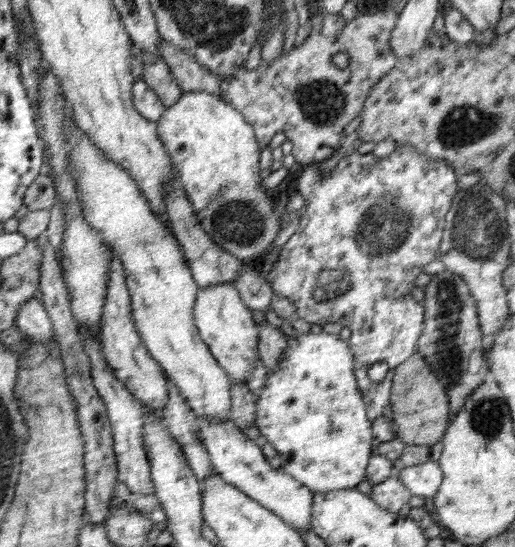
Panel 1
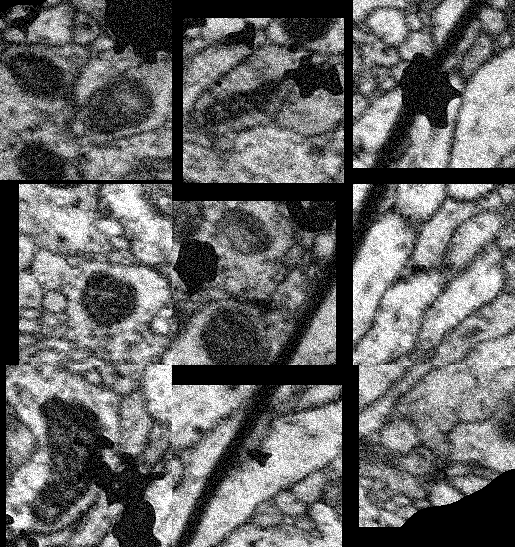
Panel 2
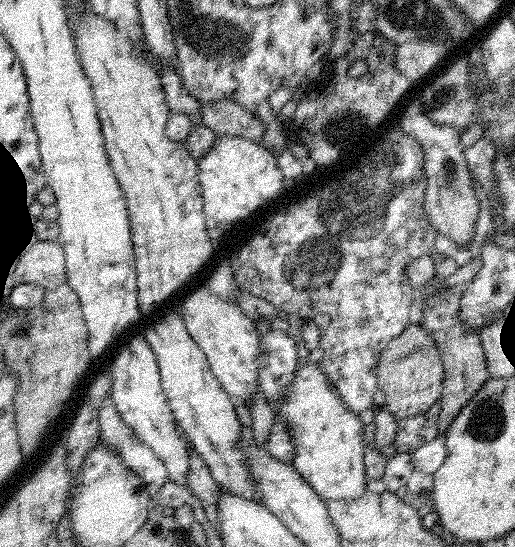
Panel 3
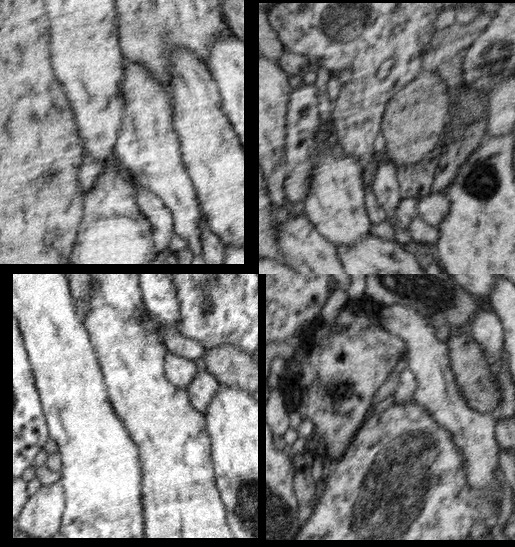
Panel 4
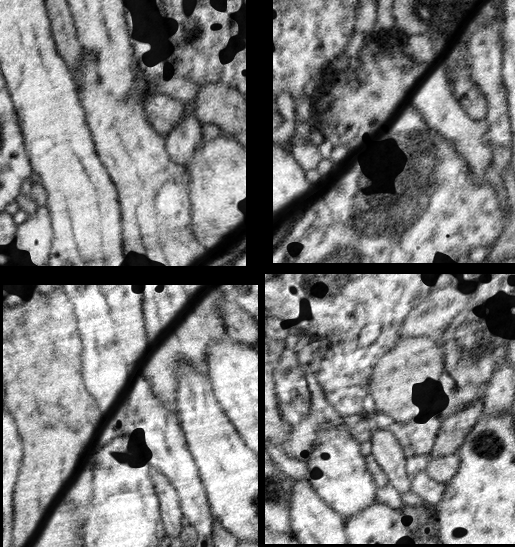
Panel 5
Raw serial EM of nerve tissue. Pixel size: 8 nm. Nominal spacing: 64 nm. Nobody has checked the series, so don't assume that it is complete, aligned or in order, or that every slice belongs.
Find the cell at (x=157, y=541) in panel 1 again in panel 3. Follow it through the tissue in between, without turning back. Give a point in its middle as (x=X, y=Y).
(x=162, y=545)

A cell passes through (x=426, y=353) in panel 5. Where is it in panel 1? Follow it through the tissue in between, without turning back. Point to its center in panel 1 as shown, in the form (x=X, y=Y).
(x=421, y=408)

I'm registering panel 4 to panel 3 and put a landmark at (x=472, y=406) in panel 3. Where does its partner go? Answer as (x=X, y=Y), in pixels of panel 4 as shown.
(x=467, y=159)

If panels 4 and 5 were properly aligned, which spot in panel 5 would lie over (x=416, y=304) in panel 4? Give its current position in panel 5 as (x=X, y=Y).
(x=446, y=28)

